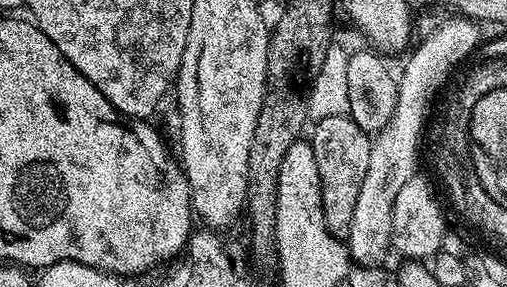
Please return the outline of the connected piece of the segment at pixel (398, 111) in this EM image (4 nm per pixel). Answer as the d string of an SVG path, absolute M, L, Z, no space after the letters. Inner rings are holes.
M450 17L444 23L436 23L433 31L411 48L408 64L398 75L397 105L386 126L372 139L370 166L366 168L366 181L362 181L362 193L354 204L354 221L347 237L348 255L359 267L377 267L390 253L393 233L394 201L402 185L418 173L416 158L422 155L422 140L429 122L428 106L440 91L440 86L452 75L459 63L477 54L481 46L481 24L475 19Z

